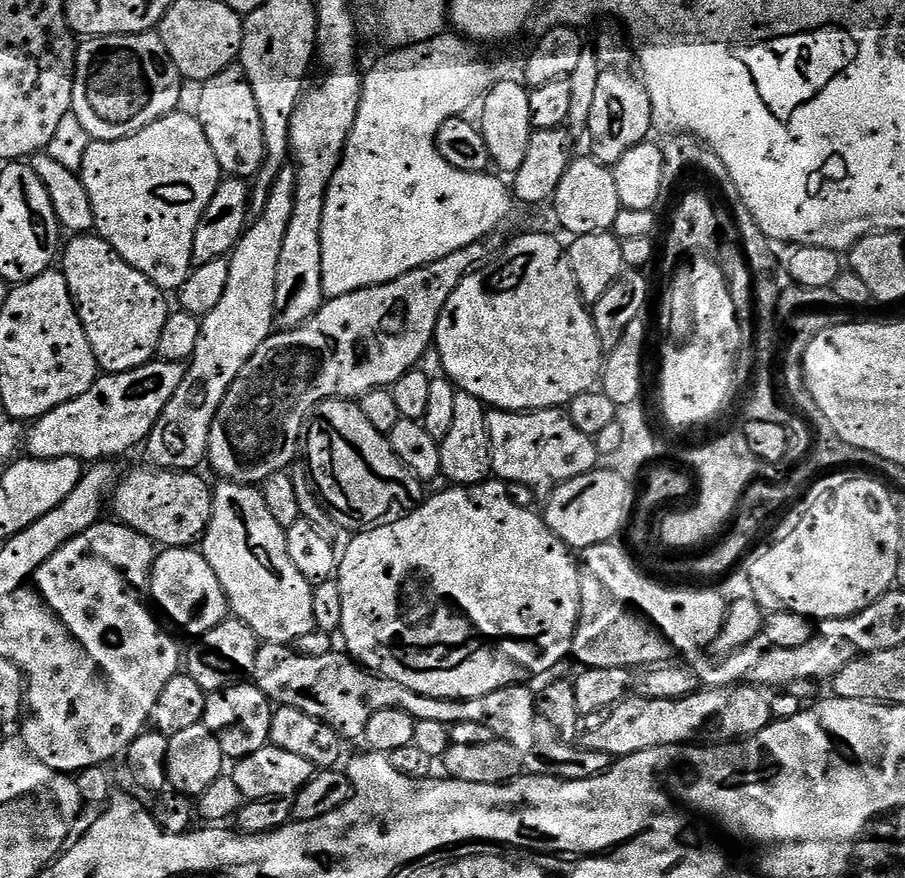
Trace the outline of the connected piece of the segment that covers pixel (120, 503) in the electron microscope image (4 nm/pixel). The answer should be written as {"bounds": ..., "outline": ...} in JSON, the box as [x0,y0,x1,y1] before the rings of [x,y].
{"bounds":[110,466,213,549],"outline":[[[155,466],[143,467],[115,485],[110,496],[110,504],[116,507],[115,519],[161,549],[195,545],[203,537],[212,517],[213,485],[196,476],[200,474],[195,471],[174,472]]]}

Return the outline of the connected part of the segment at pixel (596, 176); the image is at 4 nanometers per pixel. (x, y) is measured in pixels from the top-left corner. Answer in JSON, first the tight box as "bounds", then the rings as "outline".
{"bounds":[554,154,621,237],"outline":[[[584,154],[581,160],[573,159],[569,163],[566,174],[562,174],[562,182],[558,182],[558,190],[554,197],[555,204],[556,220],[569,232],[569,237],[611,232],[614,218],[618,218],[621,209],[611,167],[598,163],[588,154]]]}

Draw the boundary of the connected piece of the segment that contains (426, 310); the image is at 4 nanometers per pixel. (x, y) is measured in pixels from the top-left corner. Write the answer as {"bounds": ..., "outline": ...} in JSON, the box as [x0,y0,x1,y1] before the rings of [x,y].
{"bounds":[206,238,498,485],"outline":[[[492,238],[479,240],[470,246],[462,246],[462,250],[454,250],[454,254],[446,254],[446,258],[442,258],[438,262],[430,262],[418,270],[410,270],[406,274],[402,274],[402,278],[394,278],[385,284],[370,286],[362,290],[354,290],[350,294],[325,299],[323,306],[316,311],[315,316],[311,316],[302,326],[273,331],[272,335],[266,338],[266,342],[262,342],[262,346],[258,346],[258,350],[254,350],[250,362],[246,362],[246,366],[242,366],[242,374],[238,374],[238,378],[234,378],[234,386],[230,386],[230,390],[226,394],[226,398],[222,400],[222,406],[210,426],[210,442],[208,443],[206,460],[209,465],[212,463],[213,470],[220,475],[219,479],[229,484],[263,485],[264,480],[270,478],[270,474],[283,472],[293,463],[291,460],[296,456],[296,447],[299,444],[301,447],[306,425],[312,411],[321,400],[351,400],[356,402],[370,391],[391,389],[392,384],[398,382],[398,378],[402,378],[402,374],[413,371],[419,365],[416,363],[423,358],[424,351],[427,348],[429,351],[433,347],[438,318],[442,314],[442,306],[446,306],[446,298],[450,298],[450,294],[457,288],[458,282],[462,282],[462,278],[466,278],[478,268],[483,268],[497,255],[498,244],[496,248],[494,241],[495,239]]]}

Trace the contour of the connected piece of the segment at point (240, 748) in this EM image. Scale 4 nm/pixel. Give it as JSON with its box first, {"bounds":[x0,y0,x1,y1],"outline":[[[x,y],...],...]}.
{"bounds":[202,683,274,762],"outline":[[[255,683],[235,684],[217,692],[208,693],[206,710],[202,723],[208,727],[210,734],[218,738],[218,746],[222,746],[225,757],[235,762],[254,754],[254,750],[269,747],[270,722],[274,705],[272,701],[258,690]]]}

